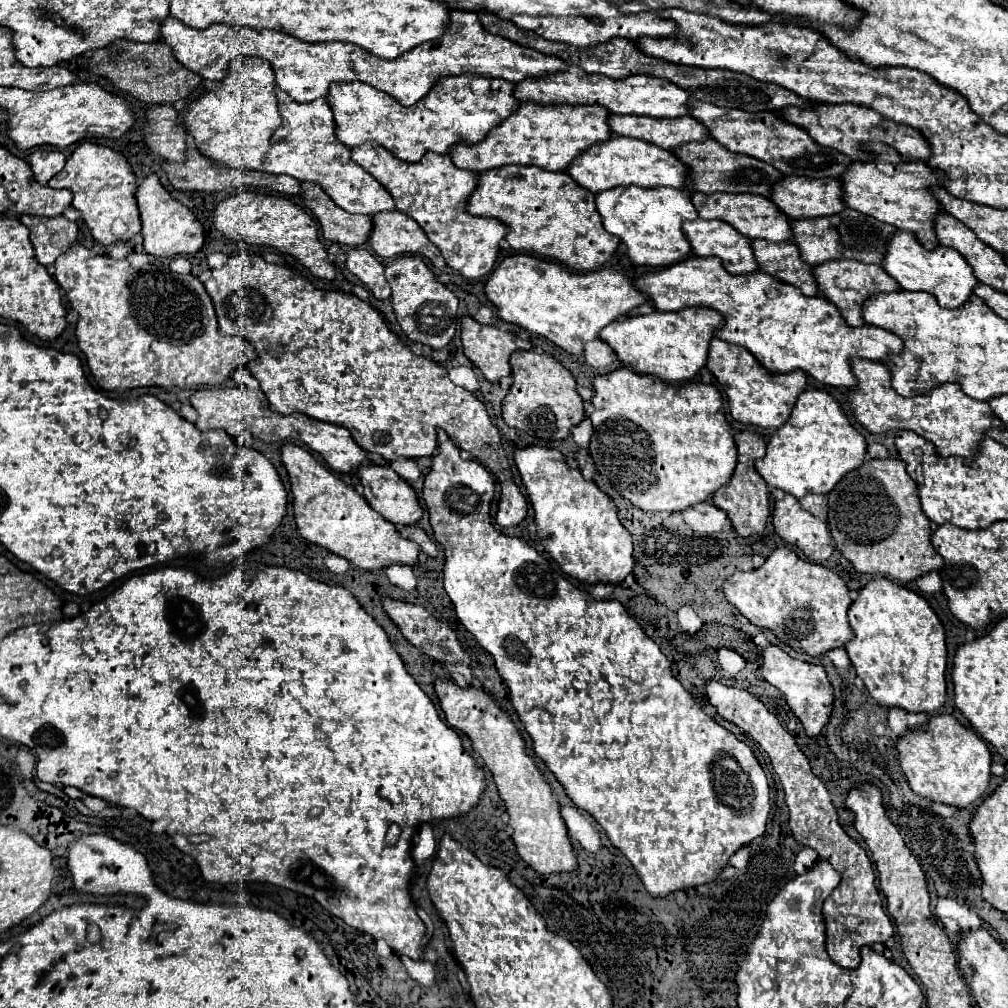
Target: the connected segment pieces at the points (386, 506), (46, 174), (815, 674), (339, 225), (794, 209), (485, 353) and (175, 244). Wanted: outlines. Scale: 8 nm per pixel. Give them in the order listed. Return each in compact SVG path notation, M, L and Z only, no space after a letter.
M366 464L356 470L368 504L392 524L416 524L422 518L416 492L388 464Z
M36 148L30 154L30 166L34 172L34 178L40 184L48 184L52 176L56 176L64 168L64 154L56 148Z
M770 644L762 650L762 676L766 682L776 686L786 696L788 706L800 718L806 732L810 736L818 736L822 732L824 724L828 722L828 716L832 712L832 700L834 700L832 698L832 686L826 678L824 668L820 664L796 660L796 658L788 656L782 648Z
M302 184L304 202L314 212L322 226L322 234L326 240L360 246L366 244L372 232L370 216L350 216L346 210L334 206L334 200L318 188L318 184Z
M786 176L774 192L774 204L788 212L790 218L834 216L846 208L840 180L810 180L802 176Z
M462 318L464 354L478 366L486 380L498 382L510 376L510 354L516 350L516 336L496 326L482 326L474 318Z
M150 174L138 186L136 192L140 218L142 218L142 236L144 250L154 256L176 256L176 254L196 254L204 246L204 228L196 220L196 216L176 202L170 192L158 180L158 174Z

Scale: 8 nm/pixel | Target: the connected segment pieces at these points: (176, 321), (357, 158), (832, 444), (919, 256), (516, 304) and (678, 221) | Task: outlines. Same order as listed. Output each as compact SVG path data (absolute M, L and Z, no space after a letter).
M72 244L64 254L58 256L58 260L54 262L54 278L56 282L64 288L66 298L70 302L70 306L80 314L78 322L76 322L76 338L78 338L78 346L84 352L86 360L88 360L88 368L96 380L96 384L104 390L128 390L128 388L140 388L140 386L162 386L162 388L202 388L202 386L218 386L224 380L228 380L232 376L232 372L236 368L240 368L242 364L246 364L248 360L256 358L256 350L246 344L242 338L236 336L218 336L218 322L216 322L216 314L214 314L214 304L210 300L210 296L206 294L202 282L192 276L192 274L176 274L172 272L168 266L146 266L146 270L136 270L128 260L112 260L108 256L100 256L94 254L90 248L82 246L82 244Z
M374 142L352 148L352 160L382 182L382 186L396 200L396 208L400 212L414 218L422 226L430 242L440 248L450 268L458 270L468 280L482 278L492 272L500 252L500 242L508 234L508 226L496 218L470 216L466 212L468 198L478 186L478 172L462 170L454 166L448 154L436 152L426 152L420 162L410 164Z
M804 390L788 422L768 440L768 452L756 460L756 470L772 488L780 488L796 498L806 494L828 494L842 476L864 464L868 444L850 424L838 400L826 390Z
M898 230L894 236L894 244L890 244L890 256L886 256L886 264L882 268L904 288L914 292L930 292L936 296L942 308L960 308L968 302L974 288L978 286L978 278L974 276L970 264L954 252L954 248L936 248L926 250L912 232Z
M506 256L486 282L486 296L498 308L498 316L518 324L532 334L546 336L556 346L574 356L584 354L584 344L598 340L604 326L626 318L628 312L648 302L648 294L640 292L634 278L616 268L594 272L568 272L568 268L530 256Z
M622 186L600 192L596 196L596 208L602 216L606 232L618 236L626 244L628 256L634 264L666 268L692 254L692 246L682 230L682 224L686 220L696 220L698 212L686 192L674 192L674 188L646 190L638 186Z

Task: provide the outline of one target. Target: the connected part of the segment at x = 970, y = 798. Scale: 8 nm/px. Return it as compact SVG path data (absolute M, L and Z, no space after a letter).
M950 714L932 716L922 728L906 732L898 740L898 762L910 788L930 802L966 808L982 798L990 786L992 754L986 742Z

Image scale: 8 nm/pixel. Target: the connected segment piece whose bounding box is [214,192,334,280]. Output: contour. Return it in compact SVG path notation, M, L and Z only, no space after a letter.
M240 192L228 196L216 206L214 226L224 236L230 236L246 244L266 244L280 252L292 254L302 266L306 266L316 278L334 280L334 266L328 260L328 252L320 244L316 220L292 200L280 194L260 194L260 192Z

